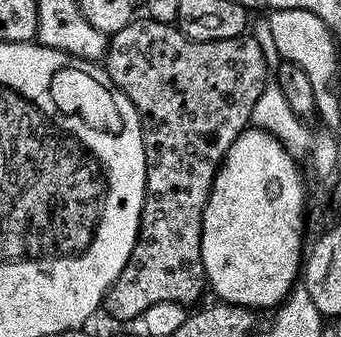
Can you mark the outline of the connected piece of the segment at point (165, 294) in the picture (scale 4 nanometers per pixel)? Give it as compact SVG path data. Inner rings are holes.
M137 17L127 25L127 29L119 29L119 33L115 33L108 40L108 51L103 58L103 66L105 74L109 76L109 82L128 97L139 113L147 157L147 185L145 186L145 204L141 214L141 231L137 235L137 244L127 265L123 265L123 273L119 273L115 285L111 285L111 289L105 295L103 311L113 319L137 319L144 311L149 311L152 307L159 306L160 303L193 303L200 297L201 290L206 290L207 280L201 252L203 209L207 205L207 197L213 188L213 178L217 176L217 168L225 160L227 149L231 149L235 137L239 137L250 126L255 101L259 101L259 93L263 93L263 89L270 82L271 65L263 57L263 49L259 49L259 41L255 41L252 34L246 33L223 41L195 41L186 37L180 27L172 23L160 23L148 17Z

